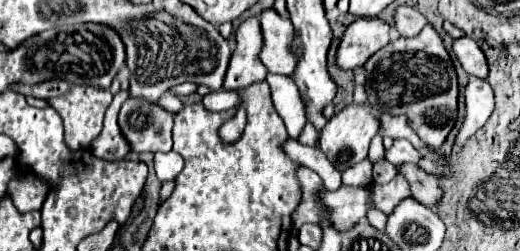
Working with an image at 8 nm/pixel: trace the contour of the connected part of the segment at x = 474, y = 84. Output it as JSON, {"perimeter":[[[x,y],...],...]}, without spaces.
{"perimeter":[[[469,76],[469,84],[465,86],[465,120],[455,138],[453,154],[457,154],[465,144],[465,140],[473,136],[487,122],[487,118],[493,112],[493,106],[495,102],[493,102],[491,86],[481,78]]]}

